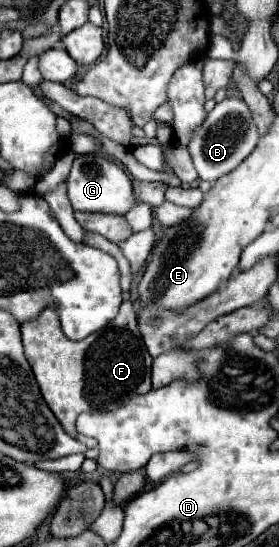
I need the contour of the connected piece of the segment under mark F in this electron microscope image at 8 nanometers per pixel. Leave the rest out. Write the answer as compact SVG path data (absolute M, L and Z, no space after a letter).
M133 302L121 304L119 316L107 328L87 336L85 340L69 340L59 324L55 306L49 306L33 320L21 324L25 356L33 368L41 394L65 432L77 438L75 420L81 412L95 412L99 408L119 408L127 400L147 394L151 390L151 356L145 348L137 326L137 312Z

